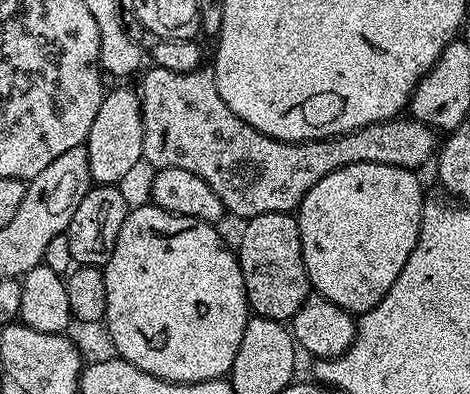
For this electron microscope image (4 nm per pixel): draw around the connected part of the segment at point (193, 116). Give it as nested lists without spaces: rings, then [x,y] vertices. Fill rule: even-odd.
[[[155,66],[149,67],[149,72],[145,71],[139,77],[138,91],[140,94],[140,108],[144,111],[144,154],[143,159],[149,160],[153,164],[153,169],[161,168],[185,168],[194,174],[198,174],[198,178],[202,178],[202,182],[206,182],[206,186],[210,186],[210,190],[214,190],[214,194],[218,194],[218,198],[223,202],[225,209],[229,213],[232,212],[236,216],[244,216],[243,218],[251,218],[258,214],[270,214],[271,212],[290,212],[295,213],[299,209],[302,198],[306,198],[308,191],[318,182],[322,182],[322,178],[326,178],[326,174],[334,174],[334,170],[342,170],[351,164],[361,164],[362,162],[374,162],[382,166],[402,166],[413,170],[420,170],[420,167],[427,162],[428,159],[435,157],[438,152],[438,140],[436,144],[437,133],[429,126],[411,118],[397,118],[394,120],[384,120],[380,124],[371,124],[370,126],[362,126],[353,132],[347,132],[344,136],[331,136],[329,140],[303,140],[297,144],[290,144],[287,140],[276,140],[272,136],[262,134],[258,130],[254,130],[254,126],[250,126],[246,122],[242,122],[242,118],[238,118],[238,114],[234,114],[234,110],[230,110],[226,106],[226,102],[222,102],[222,94],[218,94],[218,86],[216,85],[215,75],[211,71],[197,70],[195,72],[171,72],[165,68]]]

